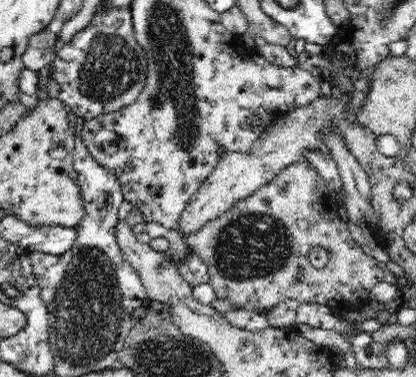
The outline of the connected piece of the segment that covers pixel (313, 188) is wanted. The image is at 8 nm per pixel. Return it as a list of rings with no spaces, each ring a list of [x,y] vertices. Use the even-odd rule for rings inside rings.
[[[299,161],[282,170],[282,173],[278,174],[274,180],[261,186],[258,190],[251,193],[250,196],[235,202],[229,211],[218,215],[218,218],[209,220],[200,230],[195,233],[187,234],[185,241],[189,245],[190,250],[195,251],[199,257],[206,263],[209,270],[210,280],[209,283],[214,287],[216,296],[218,299],[230,301],[232,305],[239,309],[246,309],[256,311],[262,309],[264,312],[275,308],[280,302],[287,299],[298,300],[300,304],[316,302],[317,304],[328,304],[330,308],[338,308],[340,303],[340,314],[349,313],[354,310],[361,310],[365,306],[371,304],[370,291],[373,286],[376,286],[379,282],[384,280],[384,266],[378,262],[375,258],[368,256],[362,247],[351,237],[350,231],[347,229],[347,223],[340,220],[337,213],[338,204],[335,201],[335,197],[331,190],[328,188],[323,176],[320,176],[318,172],[306,161]],[[316,246],[322,246],[324,250],[327,250],[329,260],[325,267],[318,269],[312,266],[308,261],[308,254],[312,248]]]

